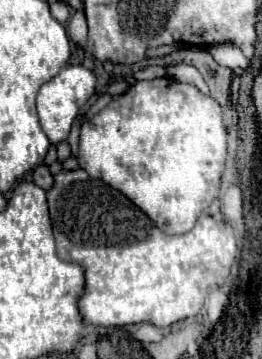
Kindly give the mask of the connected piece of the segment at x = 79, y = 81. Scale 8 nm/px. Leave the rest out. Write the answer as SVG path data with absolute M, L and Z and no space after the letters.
M64 66L52 80L48 80L36 98L36 106L38 106L38 118L40 118L40 126L44 130L44 134L48 136L50 142L64 142L74 118L78 116L78 112L84 108L84 104L90 100L90 96L94 94L94 86L96 86L96 76L84 68L84 66Z

